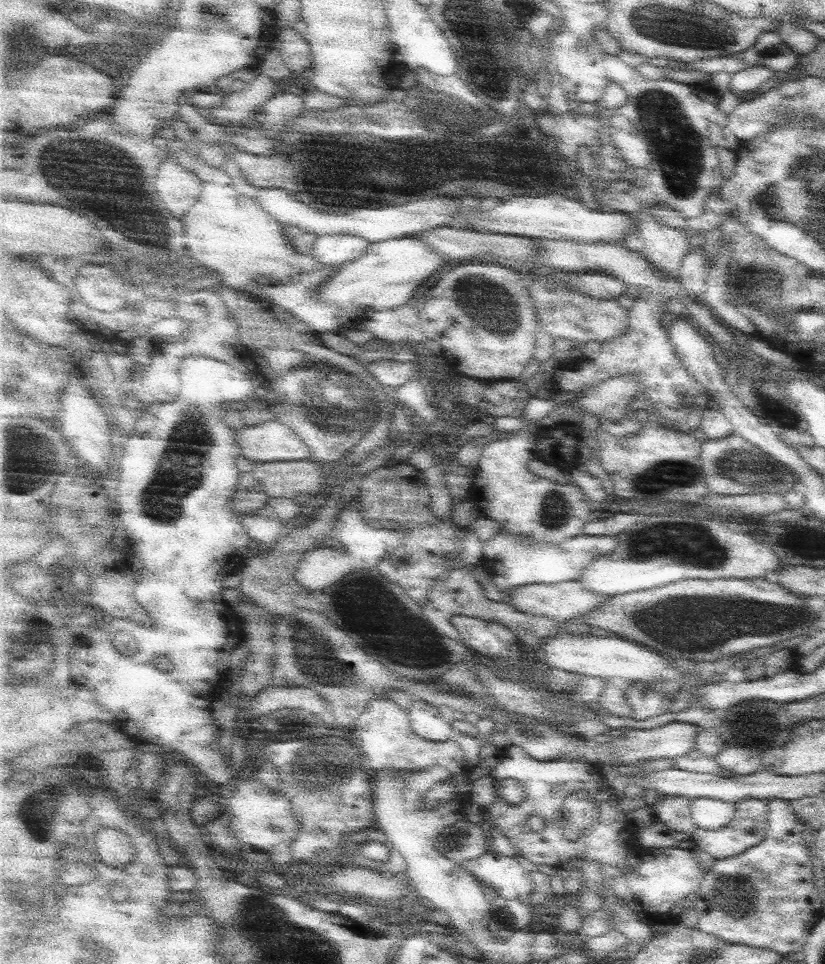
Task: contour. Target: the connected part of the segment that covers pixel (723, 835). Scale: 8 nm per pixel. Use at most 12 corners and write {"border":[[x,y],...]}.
{"border":[[768,800],[735,804],[718,830],[697,827],[697,849],[717,861],[760,844],[768,832]]}

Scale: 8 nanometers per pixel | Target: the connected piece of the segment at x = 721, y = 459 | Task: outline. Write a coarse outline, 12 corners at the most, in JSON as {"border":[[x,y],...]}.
{"border":[[733,432],[706,440],[709,492],[786,494],[790,466]]}

